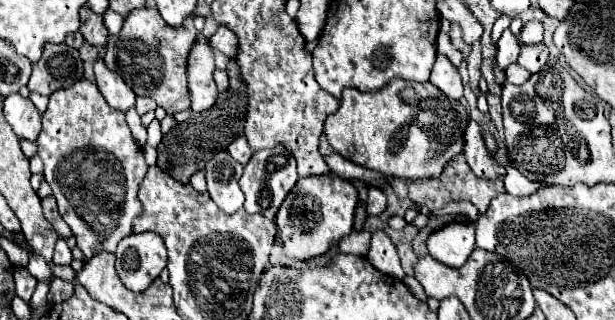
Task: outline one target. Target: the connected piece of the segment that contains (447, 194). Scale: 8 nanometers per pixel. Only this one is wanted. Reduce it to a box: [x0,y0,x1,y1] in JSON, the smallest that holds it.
[409,156,507,212]

